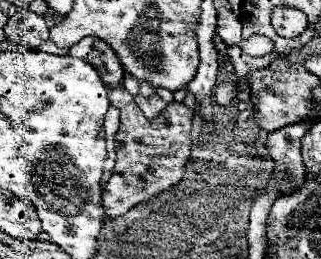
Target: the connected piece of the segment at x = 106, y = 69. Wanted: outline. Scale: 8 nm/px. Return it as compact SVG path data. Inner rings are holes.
M96 38L96 44L90 44L90 40L82 40L70 48L70 54L94 64L94 68L100 70L100 76L102 76L102 82L106 88L114 90L114 88L122 86L124 66L120 64L118 56L104 40Z

